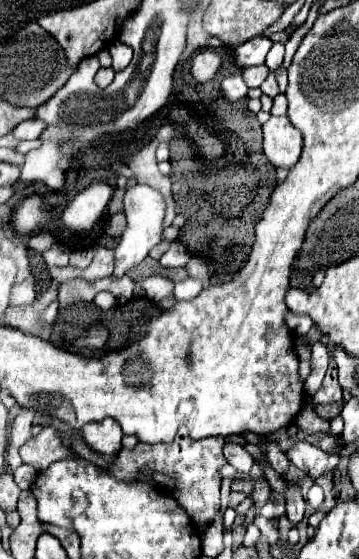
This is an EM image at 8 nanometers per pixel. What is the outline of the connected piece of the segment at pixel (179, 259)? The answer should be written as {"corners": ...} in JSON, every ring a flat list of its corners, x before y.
{"corners":[[173,242,171,248,161,256,159,262,161,262,163,268,179,268,179,266,185,266,189,258,191,258,191,256,189,256,187,250,183,248,183,244]]}

